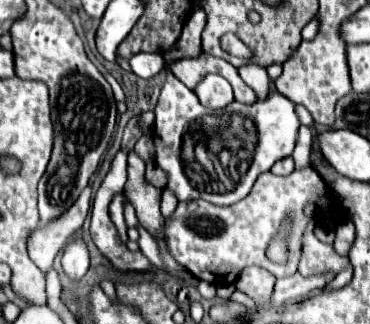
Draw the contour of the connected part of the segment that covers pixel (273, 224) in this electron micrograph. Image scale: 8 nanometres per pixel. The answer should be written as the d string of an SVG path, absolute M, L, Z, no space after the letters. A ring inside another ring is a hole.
M314 167L296 169L286 177L274 175L268 171L258 177L248 197L244 197L242 201L230 207L212 205L208 201L178 203L172 217L166 219L166 243L170 253L180 265L190 269L190 273L196 279L202 279L208 283L230 285L238 279L242 269L250 265L264 267L274 277L288 277L296 273L302 257L302 237L304 237L306 225L310 223L310 217L306 217L302 209L308 203L316 205L316 215L314 215L316 221L324 221L330 225L338 223L338 201ZM320 201L324 203L324 207L320 207ZM286 213L294 213L292 215L294 227L290 235L290 261L286 265L276 265L266 259L264 251L272 235L278 231Z

